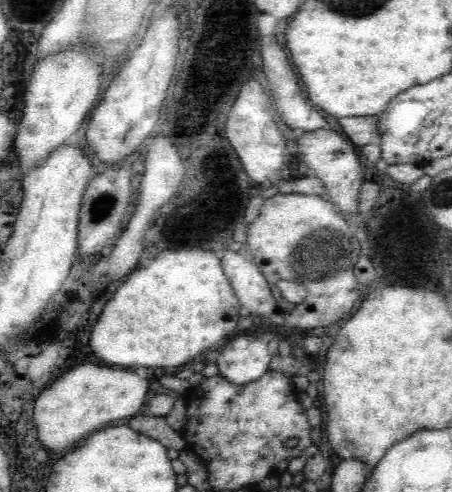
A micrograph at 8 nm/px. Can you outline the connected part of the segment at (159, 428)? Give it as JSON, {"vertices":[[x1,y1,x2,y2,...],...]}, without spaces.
{"vertices":[[138,413,130,418,130,428,140,434,152,437,168,448,174,450,187,450,188,444,180,431,172,429,165,416,152,416]]}

